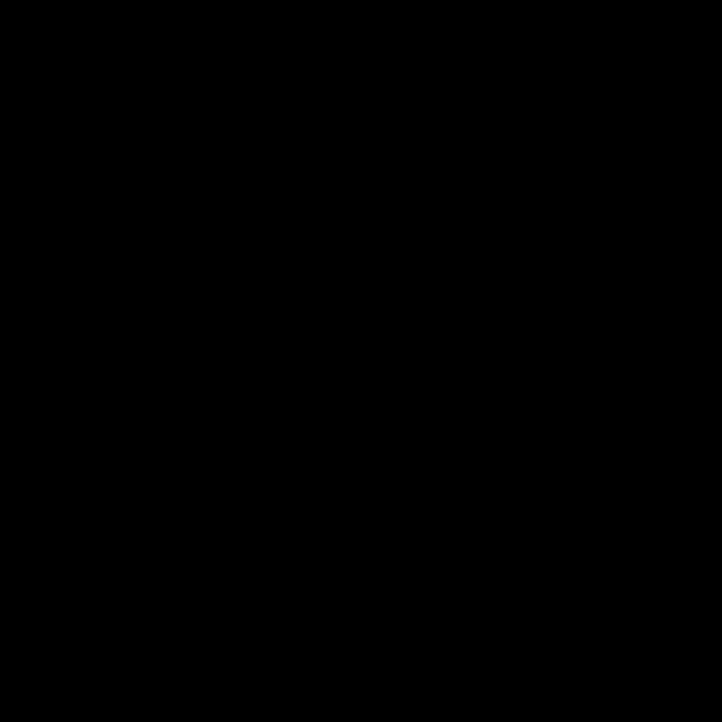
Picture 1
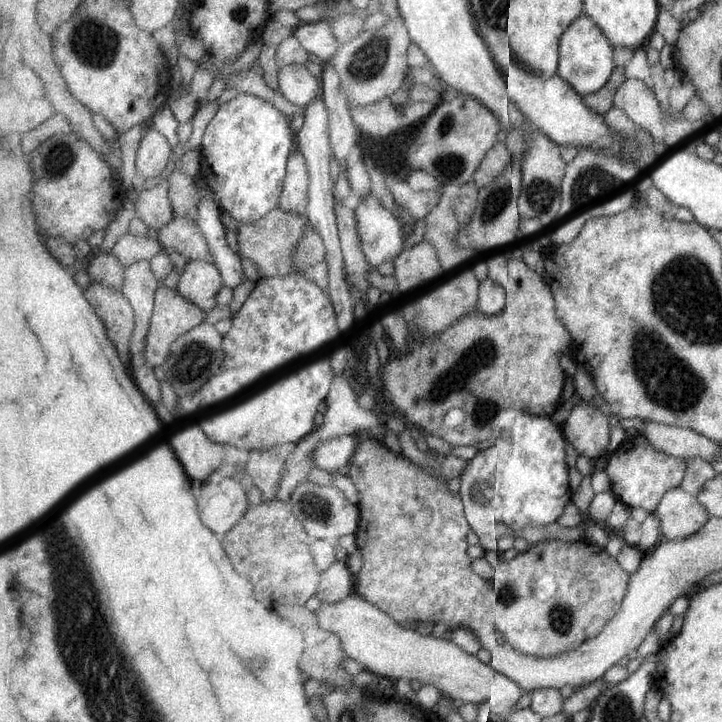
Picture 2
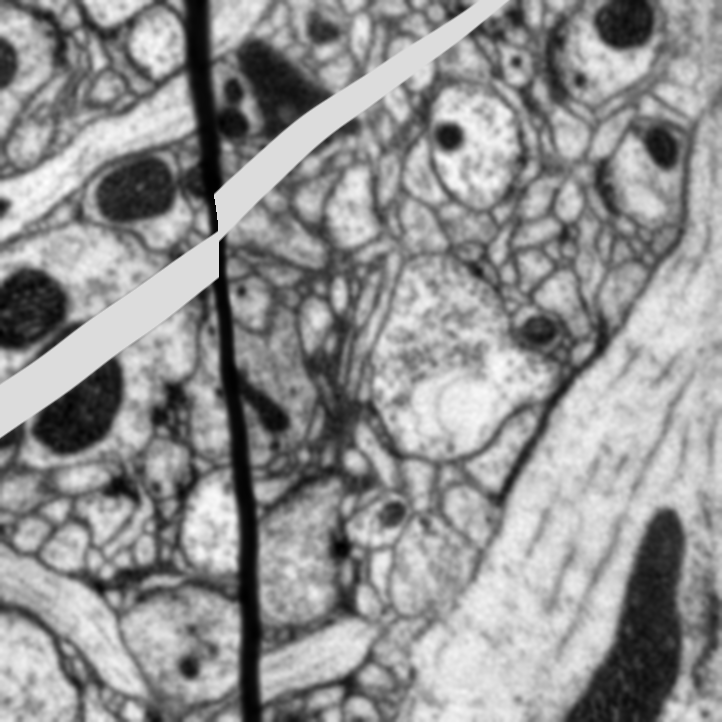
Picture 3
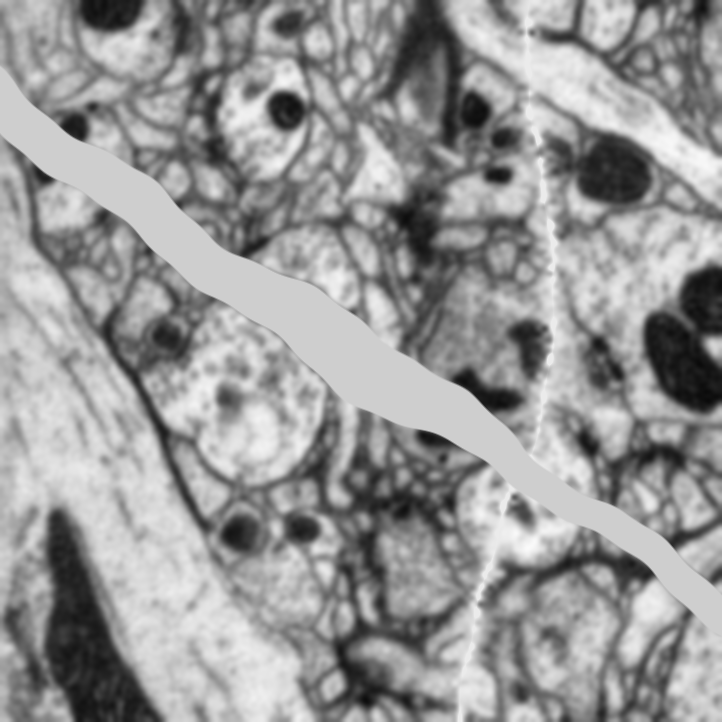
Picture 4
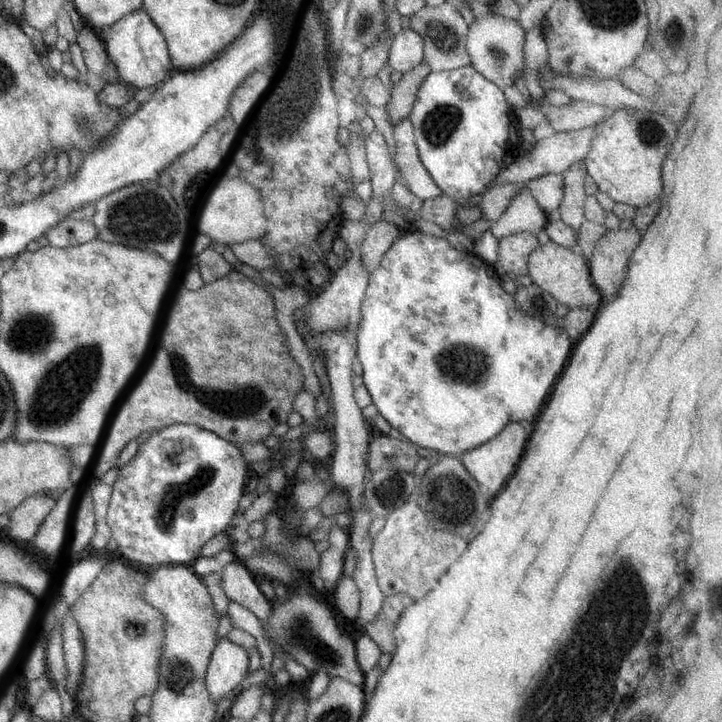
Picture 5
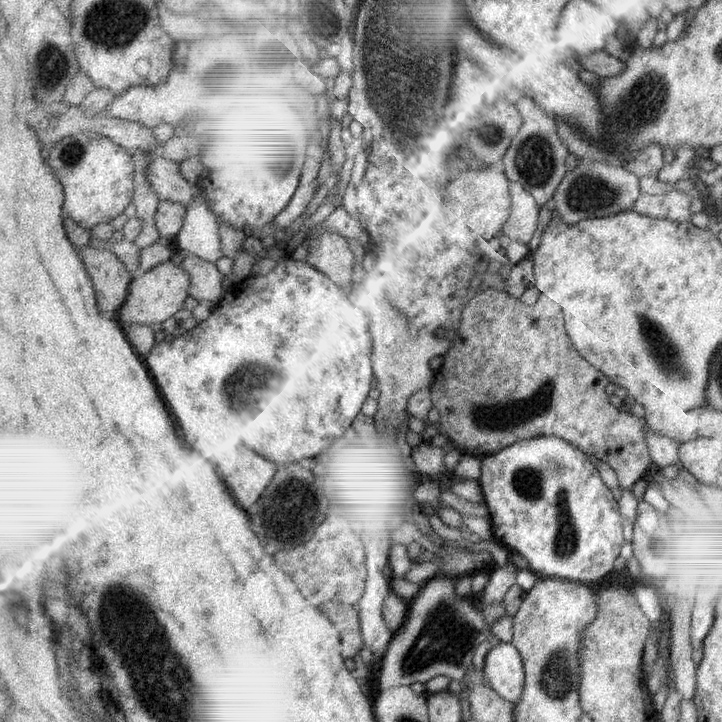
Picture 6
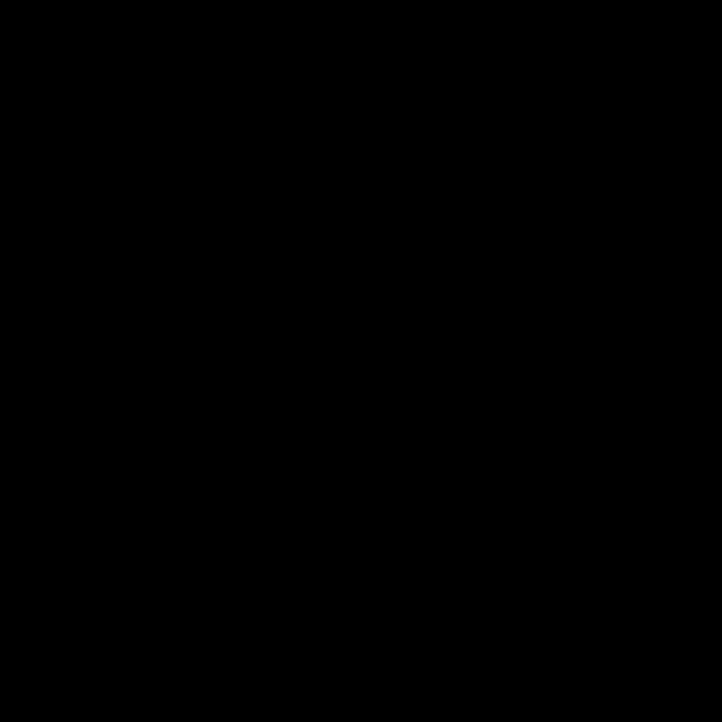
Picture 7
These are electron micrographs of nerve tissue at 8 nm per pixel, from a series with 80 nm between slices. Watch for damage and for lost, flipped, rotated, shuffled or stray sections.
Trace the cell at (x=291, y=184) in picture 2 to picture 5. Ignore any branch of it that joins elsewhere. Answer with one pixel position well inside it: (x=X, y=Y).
(x=408, y=165)

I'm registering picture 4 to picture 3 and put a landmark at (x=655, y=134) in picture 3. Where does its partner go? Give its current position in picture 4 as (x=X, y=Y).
(x=77, y=121)

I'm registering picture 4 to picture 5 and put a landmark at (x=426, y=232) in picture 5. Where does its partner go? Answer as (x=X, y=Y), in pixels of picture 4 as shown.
(x=300, y=223)

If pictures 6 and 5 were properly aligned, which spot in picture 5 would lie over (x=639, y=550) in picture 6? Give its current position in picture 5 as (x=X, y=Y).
(x=84, y=535)

